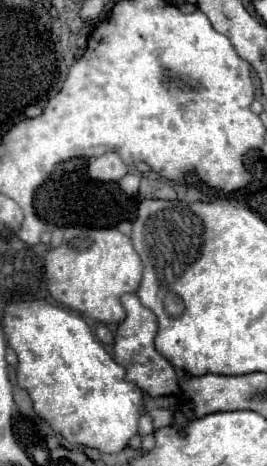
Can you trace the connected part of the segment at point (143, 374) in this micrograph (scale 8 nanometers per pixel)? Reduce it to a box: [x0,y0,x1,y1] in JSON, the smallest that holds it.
[114,294,180,396]

